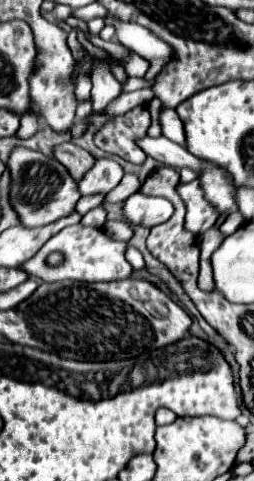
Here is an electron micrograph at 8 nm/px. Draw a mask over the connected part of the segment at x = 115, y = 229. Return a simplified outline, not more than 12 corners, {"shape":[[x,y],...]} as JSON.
{"shape":[[106,221],[108,237],[128,241],[134,235],[124,221]]}

